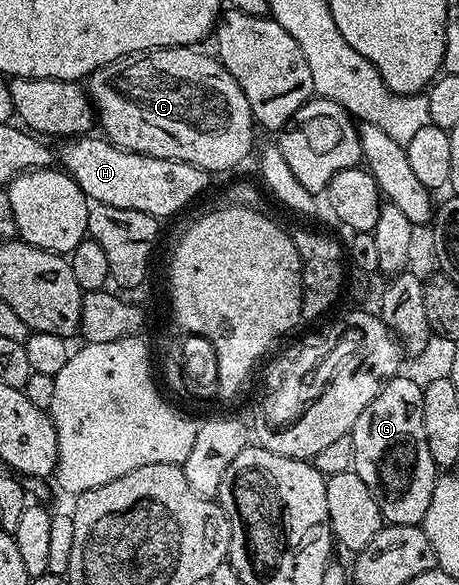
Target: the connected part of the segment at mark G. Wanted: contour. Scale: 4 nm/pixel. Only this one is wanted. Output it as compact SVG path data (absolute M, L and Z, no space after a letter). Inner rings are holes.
M399 374L386 381L386 385L368 402L368 410L360 414L350 433L353 448L352 471L372 490L372 498L376 498L376 506L380 506L380 514L386 524L421 525L424 514L428 510L428 502L432 502L432 490L436 479L436 465L428 450L428 438L424 438L424 414L422 413L423 385L417 384L410 376Z

